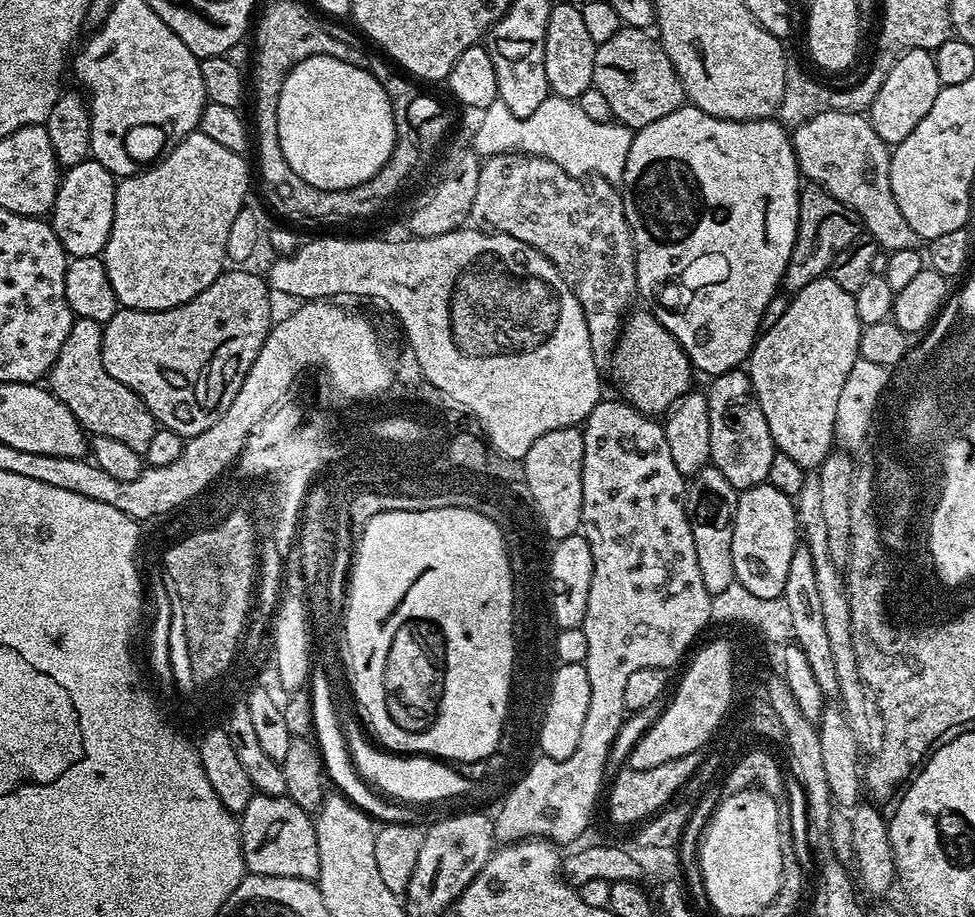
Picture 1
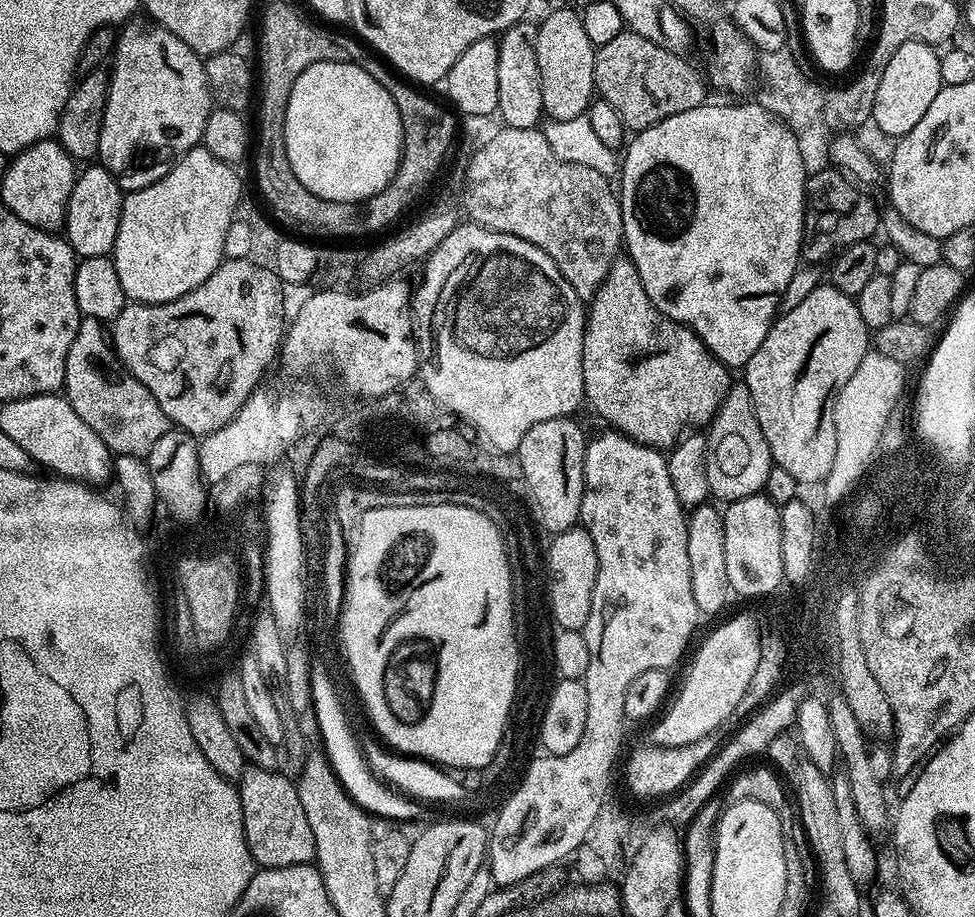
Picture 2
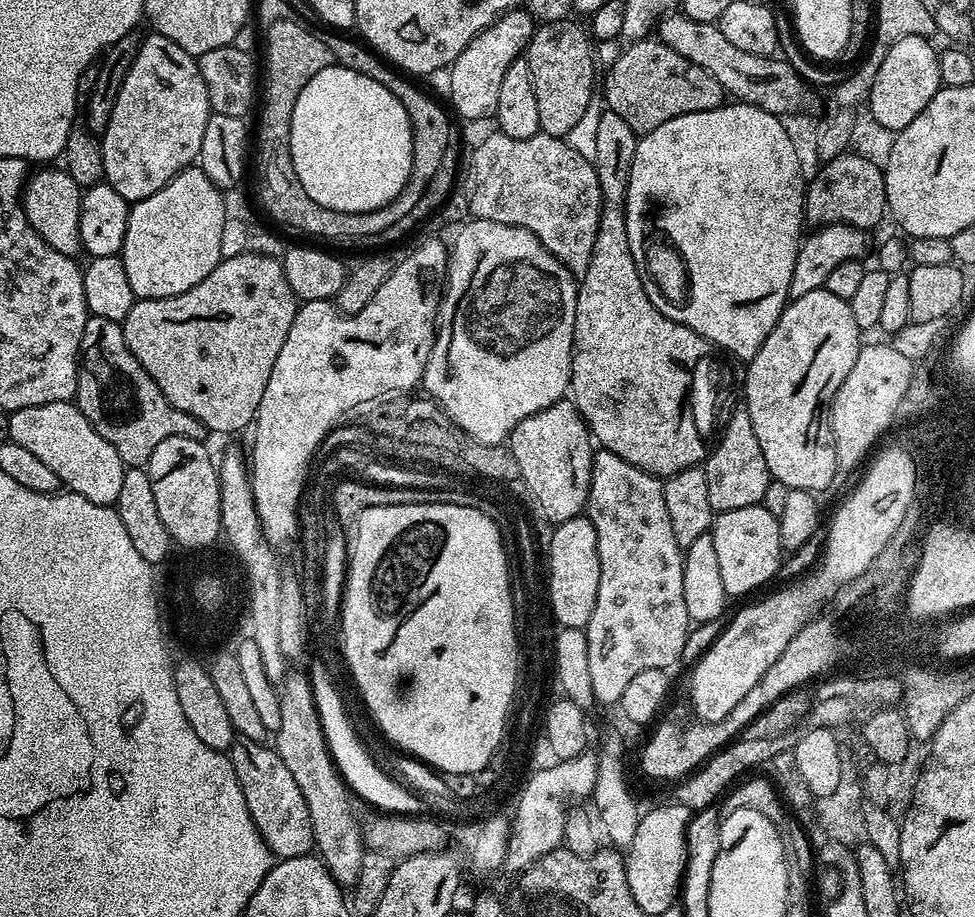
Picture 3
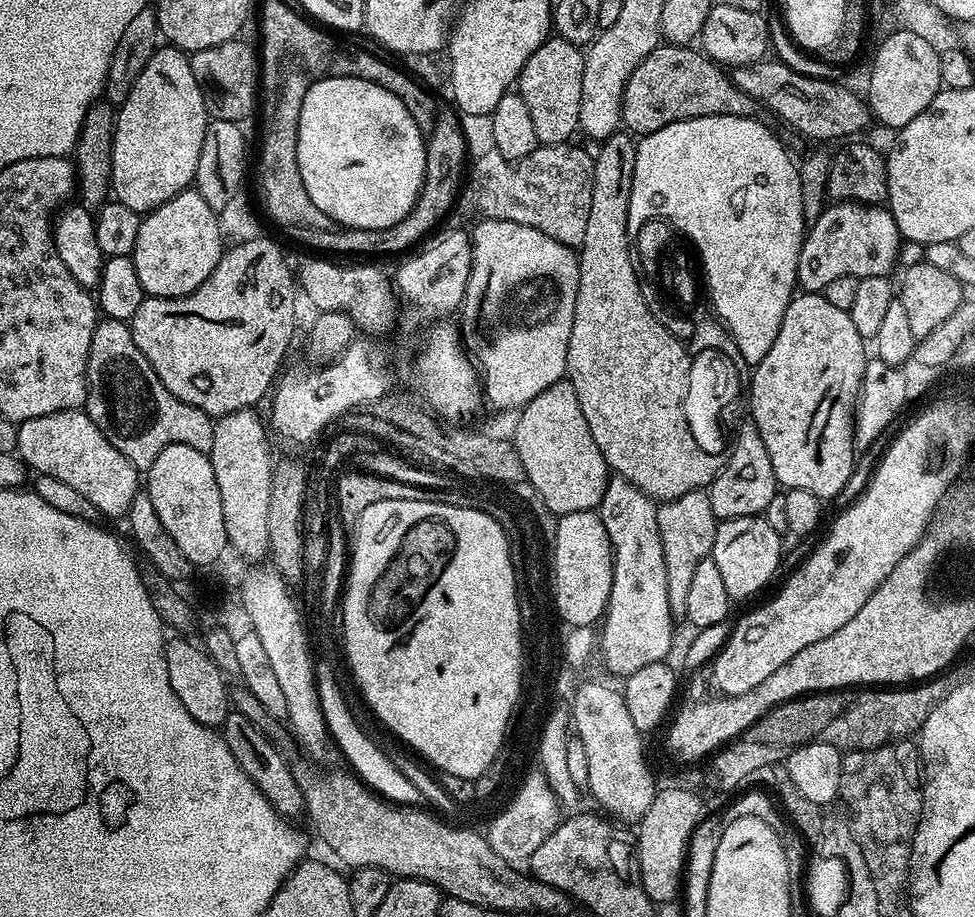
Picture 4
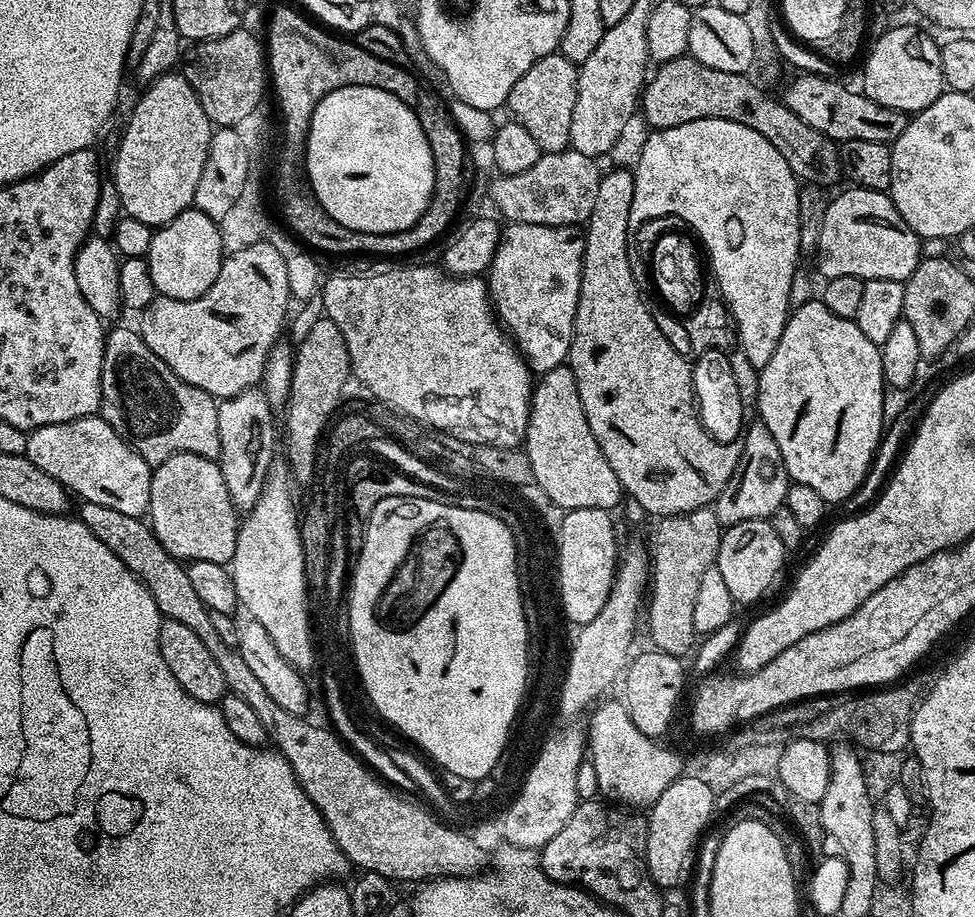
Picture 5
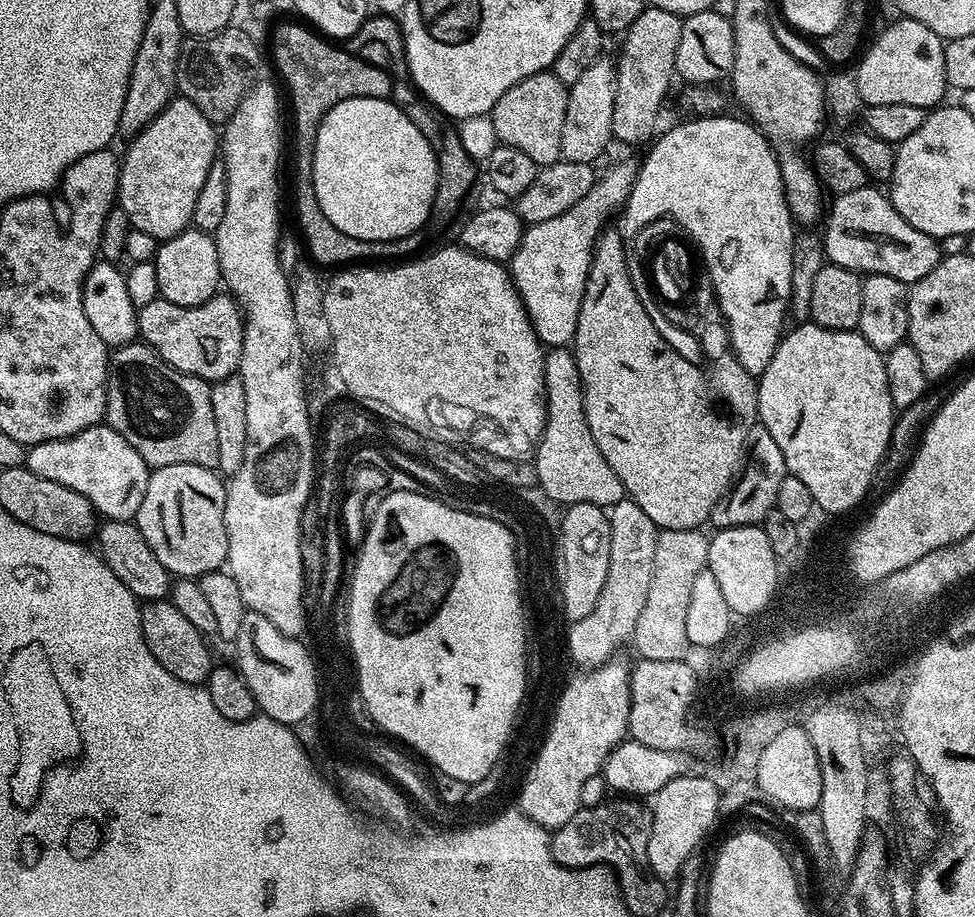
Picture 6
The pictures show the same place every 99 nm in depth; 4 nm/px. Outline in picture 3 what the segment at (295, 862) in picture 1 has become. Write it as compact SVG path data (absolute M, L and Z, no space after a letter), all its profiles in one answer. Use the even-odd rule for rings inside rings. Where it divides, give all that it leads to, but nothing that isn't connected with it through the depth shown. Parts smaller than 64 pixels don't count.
M237 735L232 741L230 759L238 786L242 786L242 794L246 798L246 810L250 810L250 818L273 857L285 860L309 855L316 842L310 810L306 806L306 798L302 798L302 790L298 790L298 782L294 782L286 762L282 762L275 747Z

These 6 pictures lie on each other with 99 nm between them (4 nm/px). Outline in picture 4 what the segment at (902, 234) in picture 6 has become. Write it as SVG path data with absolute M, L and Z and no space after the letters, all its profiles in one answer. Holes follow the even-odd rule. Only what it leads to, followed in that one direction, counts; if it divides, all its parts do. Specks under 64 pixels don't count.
M855 202L829 203L821 216L807 229L798 258L797 285L805 292L823 293L826 282L831 282L833 278L888 276L891 273L891 268L897 267L897 256L901 243L900 231L887 207Z

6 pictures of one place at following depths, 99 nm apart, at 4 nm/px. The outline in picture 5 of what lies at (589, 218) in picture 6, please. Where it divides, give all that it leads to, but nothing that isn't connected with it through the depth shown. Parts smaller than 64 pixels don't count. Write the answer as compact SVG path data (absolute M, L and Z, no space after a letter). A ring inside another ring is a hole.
M509 223L507 227L503 229L500 245L486 273L488 299L496 319L514 341L529 369L533 373L543 374L554 370L568 359L582 282L584 232L571 224L538 226L537 224Z

